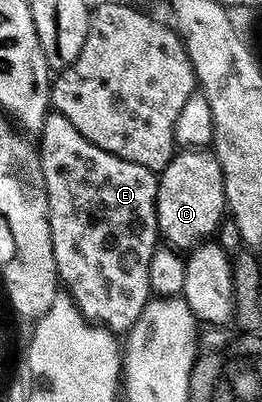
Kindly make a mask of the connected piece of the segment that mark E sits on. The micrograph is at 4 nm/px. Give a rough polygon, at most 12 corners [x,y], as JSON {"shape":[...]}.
{"shape":[[46,115],[58,280],[128,333],[151,298],[157,175]]}

